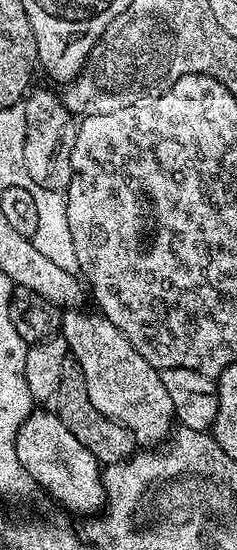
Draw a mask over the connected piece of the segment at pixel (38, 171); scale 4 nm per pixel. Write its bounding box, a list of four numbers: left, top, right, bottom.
[19,90,79,192]

